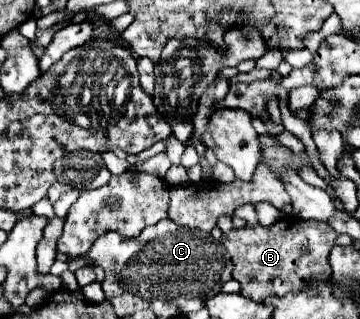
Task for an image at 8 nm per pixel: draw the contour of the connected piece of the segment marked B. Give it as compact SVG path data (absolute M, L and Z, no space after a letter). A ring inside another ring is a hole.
M295 215L283 217L271 227L243 227L223 233L223 245L233 259L233 279L241 283L241 293L253 301L269 295L283 297L291 289L303 289L315 281L331 279L329 253L335 247L337 233L323 221L303 221ZM295 219L295 221L289 221Z

